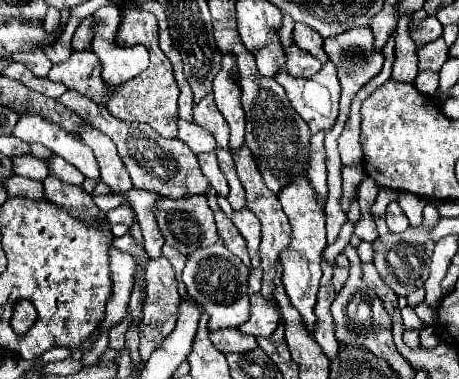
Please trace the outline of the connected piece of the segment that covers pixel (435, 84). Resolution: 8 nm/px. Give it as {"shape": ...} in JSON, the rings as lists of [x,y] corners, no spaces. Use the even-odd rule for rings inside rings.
{"shape":[[[419,71],[417,79],[415,79],[415,87],[423,95],[435,95],[439,89],[439,75],[431,73],[431,71]]]}

